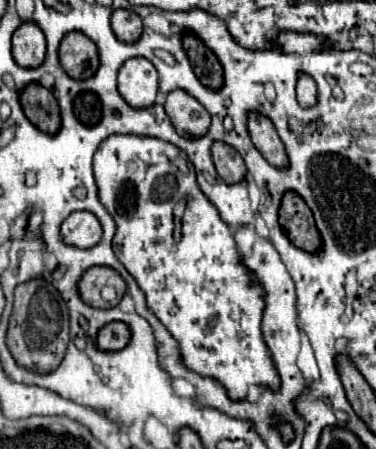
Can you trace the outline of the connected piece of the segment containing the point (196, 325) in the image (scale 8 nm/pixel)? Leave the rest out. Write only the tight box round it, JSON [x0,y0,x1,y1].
[93,135,281,401]

